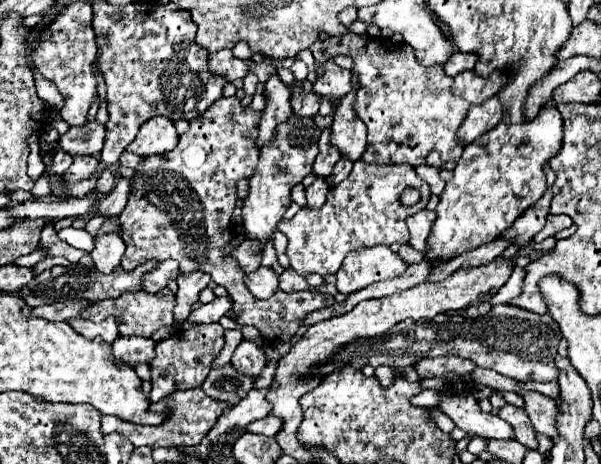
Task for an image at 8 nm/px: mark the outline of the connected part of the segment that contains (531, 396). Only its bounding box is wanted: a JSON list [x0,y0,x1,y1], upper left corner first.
[517,391,557,439]

